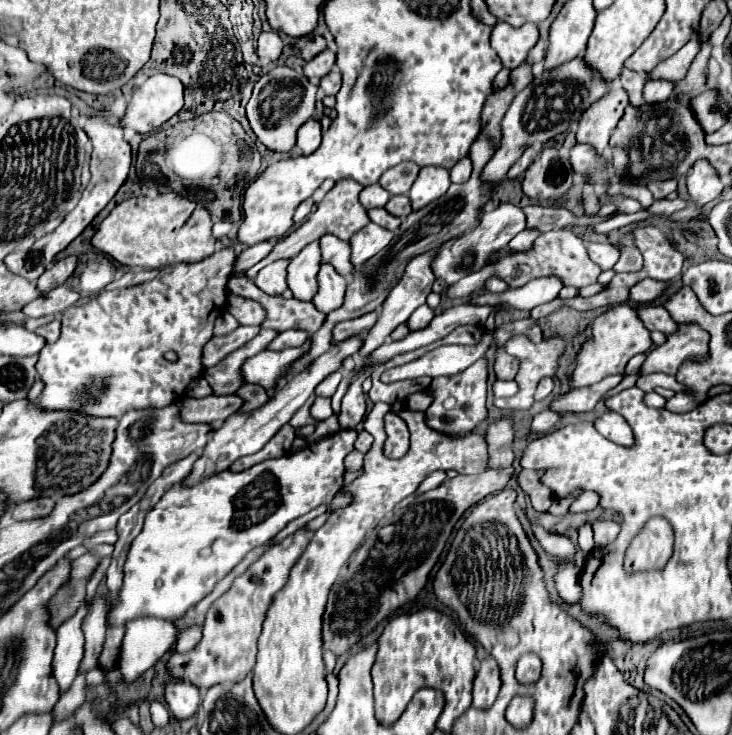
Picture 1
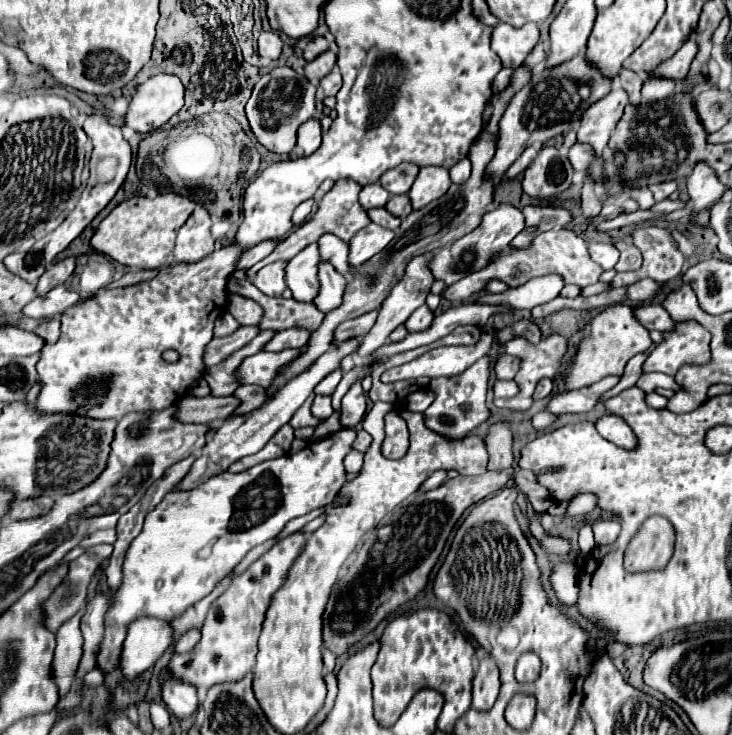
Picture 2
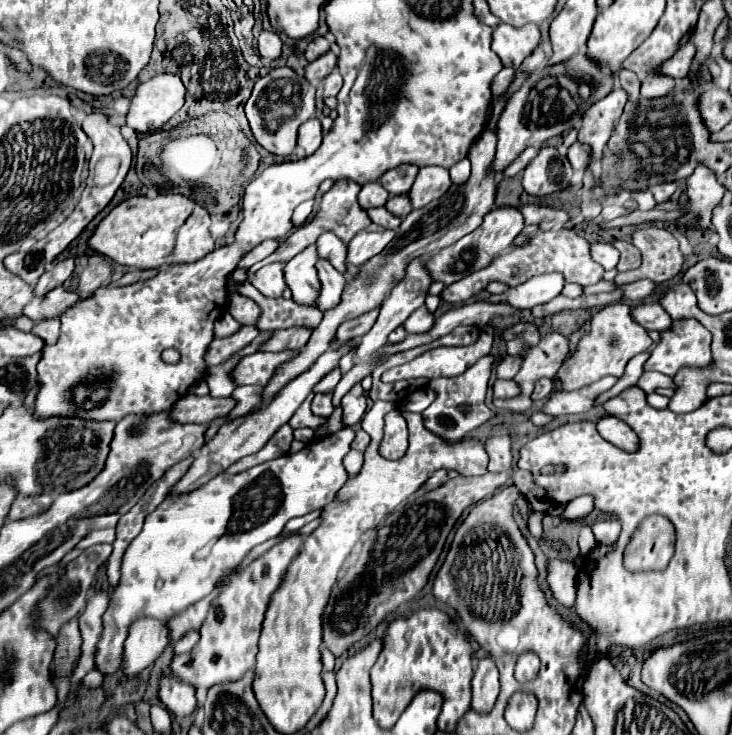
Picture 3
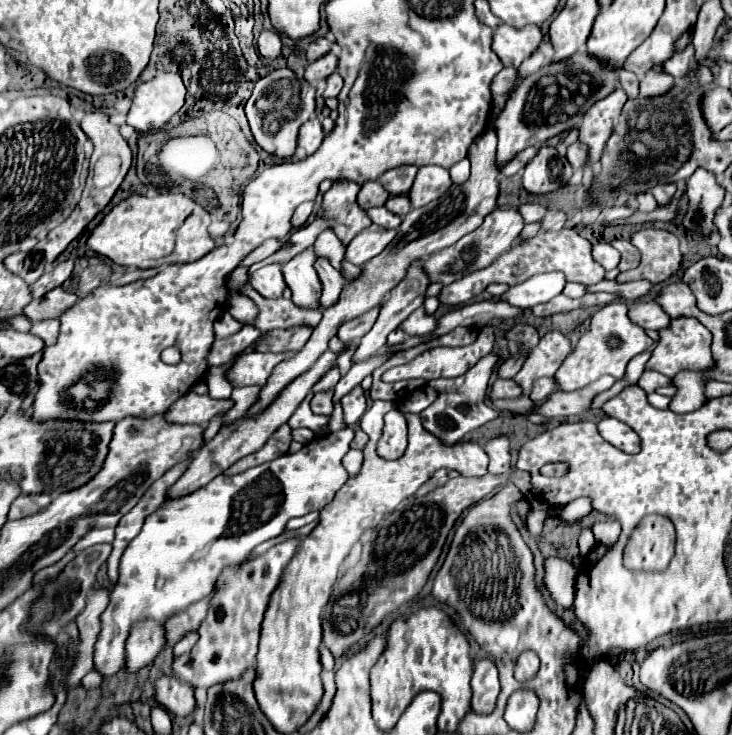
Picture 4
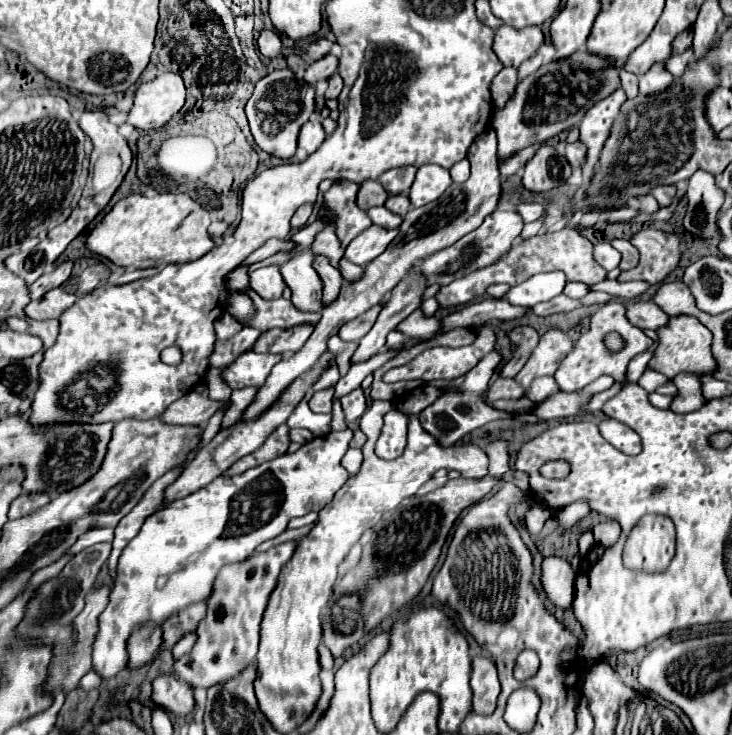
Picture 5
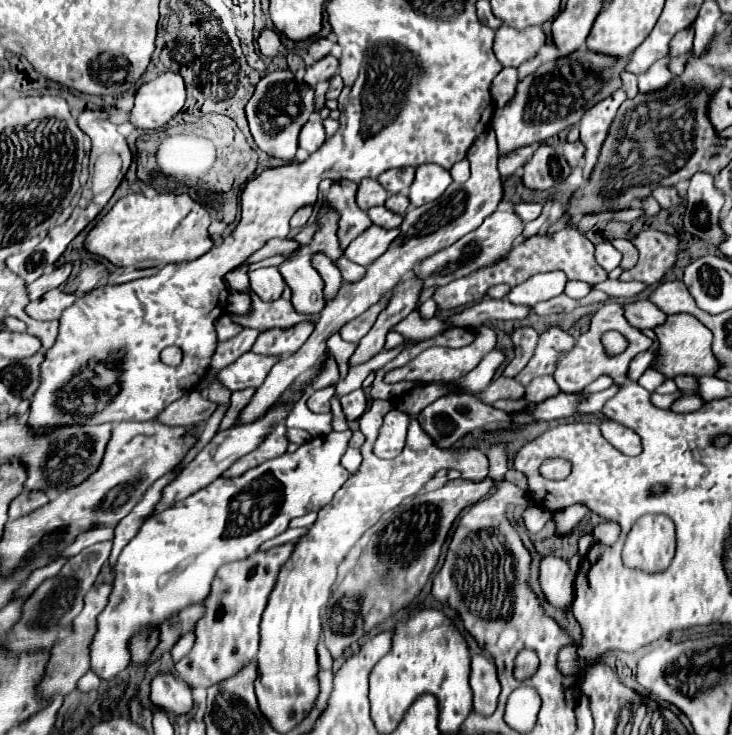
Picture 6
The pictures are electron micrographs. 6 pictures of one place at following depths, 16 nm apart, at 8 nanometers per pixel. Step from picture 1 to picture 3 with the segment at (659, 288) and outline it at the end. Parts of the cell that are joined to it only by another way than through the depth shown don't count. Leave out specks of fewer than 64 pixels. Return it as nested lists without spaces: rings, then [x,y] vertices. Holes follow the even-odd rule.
[[[638,280],[638,282],[632,282],[632,284],[624,284],[622,286],[622,296],[628,302],[640,302],[640,300],[644,300],[652,294],[654,286],[656,284],[650,282],[650,280]]]

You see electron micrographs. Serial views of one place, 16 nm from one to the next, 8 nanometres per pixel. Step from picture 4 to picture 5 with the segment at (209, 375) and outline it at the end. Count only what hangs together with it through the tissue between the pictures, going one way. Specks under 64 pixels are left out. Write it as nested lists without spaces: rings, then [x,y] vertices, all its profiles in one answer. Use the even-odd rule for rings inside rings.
[[[210,368],[208,374],[206,374],[206,378],[208,378],[208,396],[212,400],[220,400],[220,404],[224,404],[224,402],[230,400],[232,390],[220,380],[220,370]]]

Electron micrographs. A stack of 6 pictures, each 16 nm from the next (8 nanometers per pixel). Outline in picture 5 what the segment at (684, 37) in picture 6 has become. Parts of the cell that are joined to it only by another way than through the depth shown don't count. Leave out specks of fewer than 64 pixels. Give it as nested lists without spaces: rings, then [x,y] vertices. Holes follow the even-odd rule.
[[[688,28],[686,32],[680,32],[672,42],[674,42],[674,46],[672,46],[672,50],[674,52],[686,52],[688,48],[692,48],[692,36],[694,36],[694,32],[692,32],[692,28]]]

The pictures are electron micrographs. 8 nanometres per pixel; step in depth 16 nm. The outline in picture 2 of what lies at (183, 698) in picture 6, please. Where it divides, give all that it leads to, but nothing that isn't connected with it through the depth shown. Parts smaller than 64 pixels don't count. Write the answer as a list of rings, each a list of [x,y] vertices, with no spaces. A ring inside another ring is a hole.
[[[164,678],[160,686],[162,686],[162,702],[176,718],[186,718],[196,712],[198,698],[196,688],[192,684],[186,684],[176,678]]]

